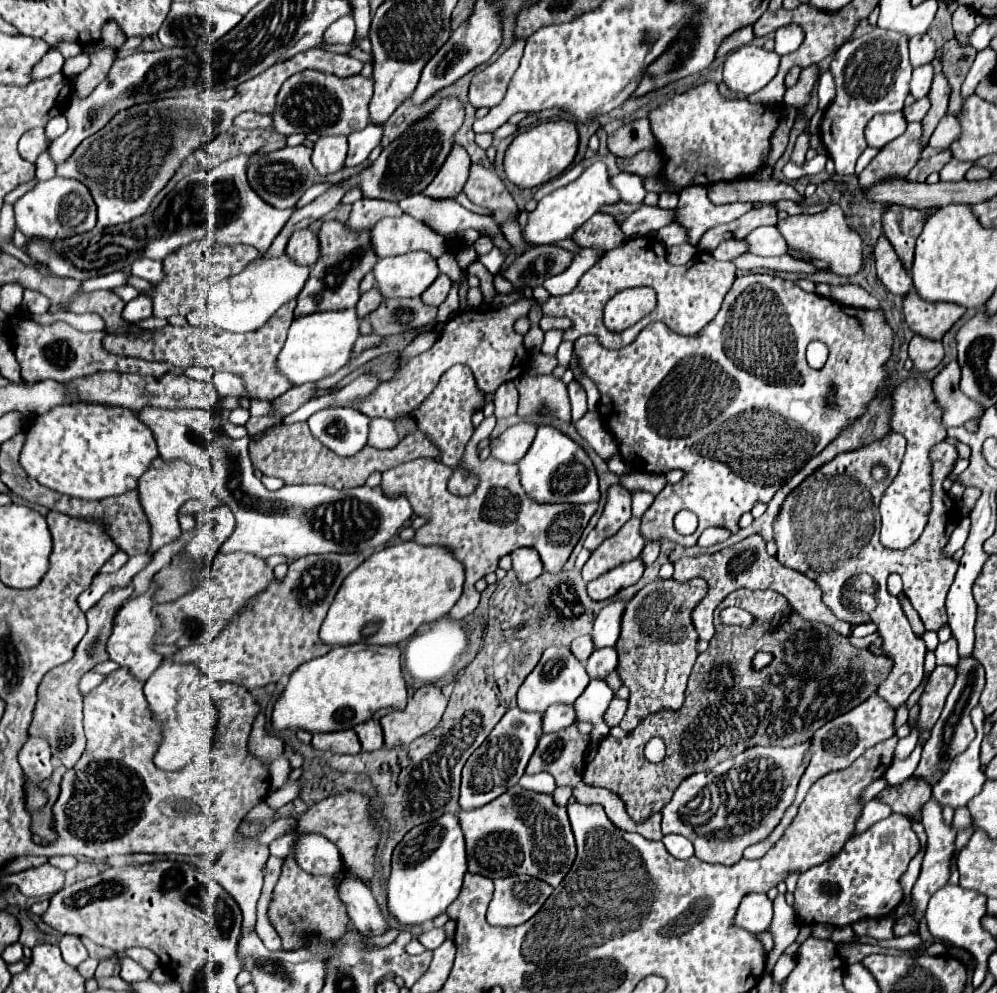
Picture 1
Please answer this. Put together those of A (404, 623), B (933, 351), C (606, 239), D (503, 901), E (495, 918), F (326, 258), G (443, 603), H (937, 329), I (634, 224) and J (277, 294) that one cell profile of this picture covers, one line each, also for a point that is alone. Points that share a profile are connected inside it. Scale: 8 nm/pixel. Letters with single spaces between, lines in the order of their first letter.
A G
B
C
D E
F
H
I
J

